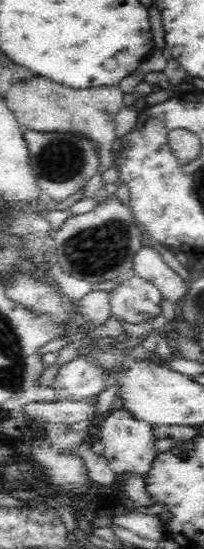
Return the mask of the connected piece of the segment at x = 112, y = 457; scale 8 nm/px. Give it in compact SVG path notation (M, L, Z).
M119 409L111 413L111 415L106 415L100 420L100 424L102 429L99 437L104 445L103 456L109 462L111 470L117 475L115 482L112 484L113 488L124 491L122 483L120 483L122 480L121 475L137 474L145 479L155 456L158 454L153 445L153 442L157 439L153 433L155 426L139 420L133 420L126 409Z

